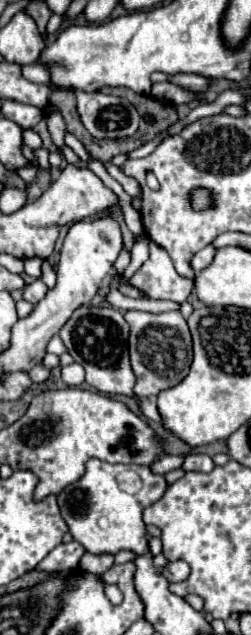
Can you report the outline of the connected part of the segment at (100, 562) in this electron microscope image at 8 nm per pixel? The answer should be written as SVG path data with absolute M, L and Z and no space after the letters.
M86 552L80 560L80 568L84 572L92 572L92 574L100 574L100 572L108 570L112 564L114 564L112 554L90 554L90 552Z

